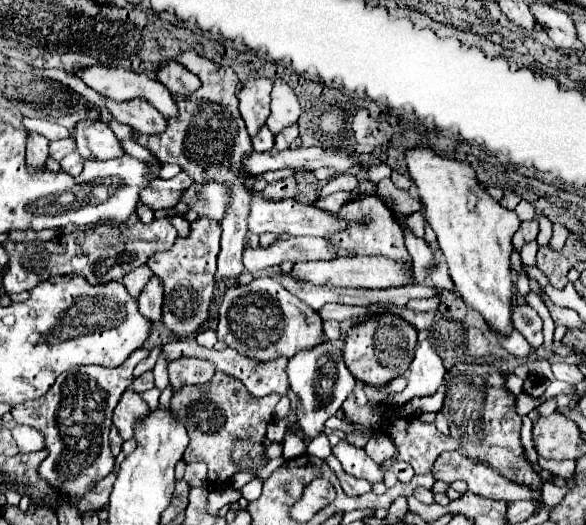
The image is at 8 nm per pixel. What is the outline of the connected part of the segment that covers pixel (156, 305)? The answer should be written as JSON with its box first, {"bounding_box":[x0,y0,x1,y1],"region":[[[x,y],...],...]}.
{"bounding_box":[138,276,164,322],"region":[[[152,276],[144,290],[138,296],[140,314],[144,314],[150,322],[158,322],[162,318],[162,302],[164,302],[164,284]]]}

